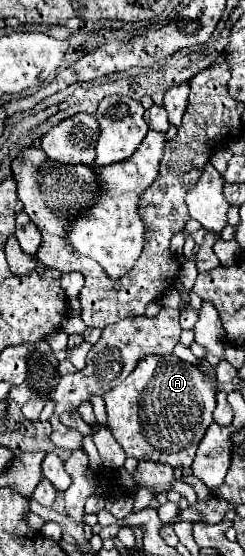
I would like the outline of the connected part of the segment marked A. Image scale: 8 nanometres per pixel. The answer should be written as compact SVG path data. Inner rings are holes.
M175 355L145 357L145 361L139 361L137 369L121 385L117 385L117 389L105 393L103 399L107 405L109 429L127 457L141 461L161 461L171 467L191 467L193 453L197 451L207 427L213 423L213 409L217 405L213 385L203 379L203 373L189 363L179 361Z

